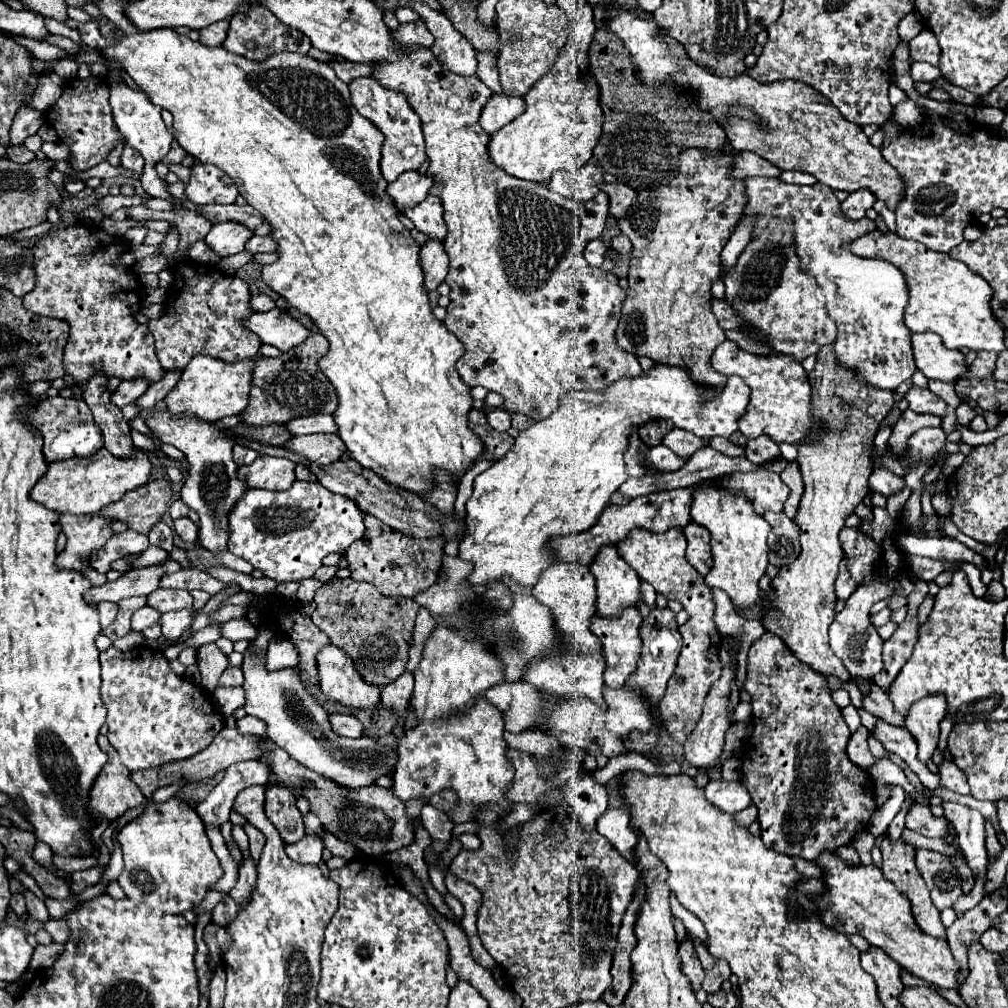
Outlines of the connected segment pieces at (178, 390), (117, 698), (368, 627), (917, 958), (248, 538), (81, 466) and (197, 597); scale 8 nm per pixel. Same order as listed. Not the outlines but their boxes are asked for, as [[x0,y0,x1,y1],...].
[[164,353,254,421],[100,647,224,771],[314,577,418,687],[816,853,960,989],[230,481,364,581],[30,447,152,513],[190,589,210,613]]

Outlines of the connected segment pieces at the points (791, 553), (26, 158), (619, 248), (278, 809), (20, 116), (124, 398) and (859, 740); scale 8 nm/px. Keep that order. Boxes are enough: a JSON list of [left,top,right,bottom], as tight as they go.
[[764,513,800,567],[8,145,34,163],[610,235,632,255],[266,785,306,843],[10,107,46,145],[112,377,148,407],[846,727,876,771]]

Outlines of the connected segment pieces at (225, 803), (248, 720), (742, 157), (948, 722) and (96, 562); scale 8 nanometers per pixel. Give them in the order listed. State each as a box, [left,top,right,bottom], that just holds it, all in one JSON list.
[[196,761,272,827],[238,715,266,735],[732,151,782,179],[938,717,954,753],[91,531,150,573]]

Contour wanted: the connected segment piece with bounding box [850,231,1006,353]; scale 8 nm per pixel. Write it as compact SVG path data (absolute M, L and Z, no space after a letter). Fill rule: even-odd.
M874 231L852 241L850 249L860 257L872 257L878 263L896 265L908 285L910 301L906 307L906 325L912 333L934 331L944 339L948 349L974 349L974 351L1004 351L1004 325L990 309L992 287L984 277L970 271L962 261L952 259L948 253L936 253L926 245L902 239L896 233ZM884 259L884 260L881 260Z

